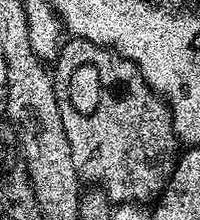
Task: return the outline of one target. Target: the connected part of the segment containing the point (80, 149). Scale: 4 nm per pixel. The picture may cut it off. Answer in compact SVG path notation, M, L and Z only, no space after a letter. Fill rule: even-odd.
M69 37L54 65L62 128L66 128L66 140L70 140L74 168L80 174L81 183L103 190L113 204L155 203L163 194L164 185L178 161L178 139L168 103L148 87L134 63L107 46L99 46L85 38Z

